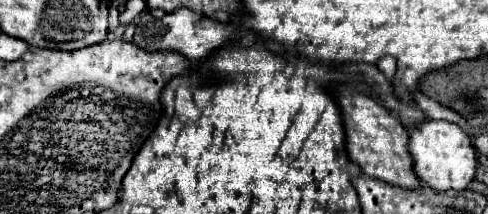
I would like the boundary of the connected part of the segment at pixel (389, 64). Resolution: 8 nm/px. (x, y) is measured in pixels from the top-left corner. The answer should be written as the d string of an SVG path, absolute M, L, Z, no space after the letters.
M391 56L381 58L377 63L378 69L387 77L389 81L393 80L397 72L397 65L395 59Z

